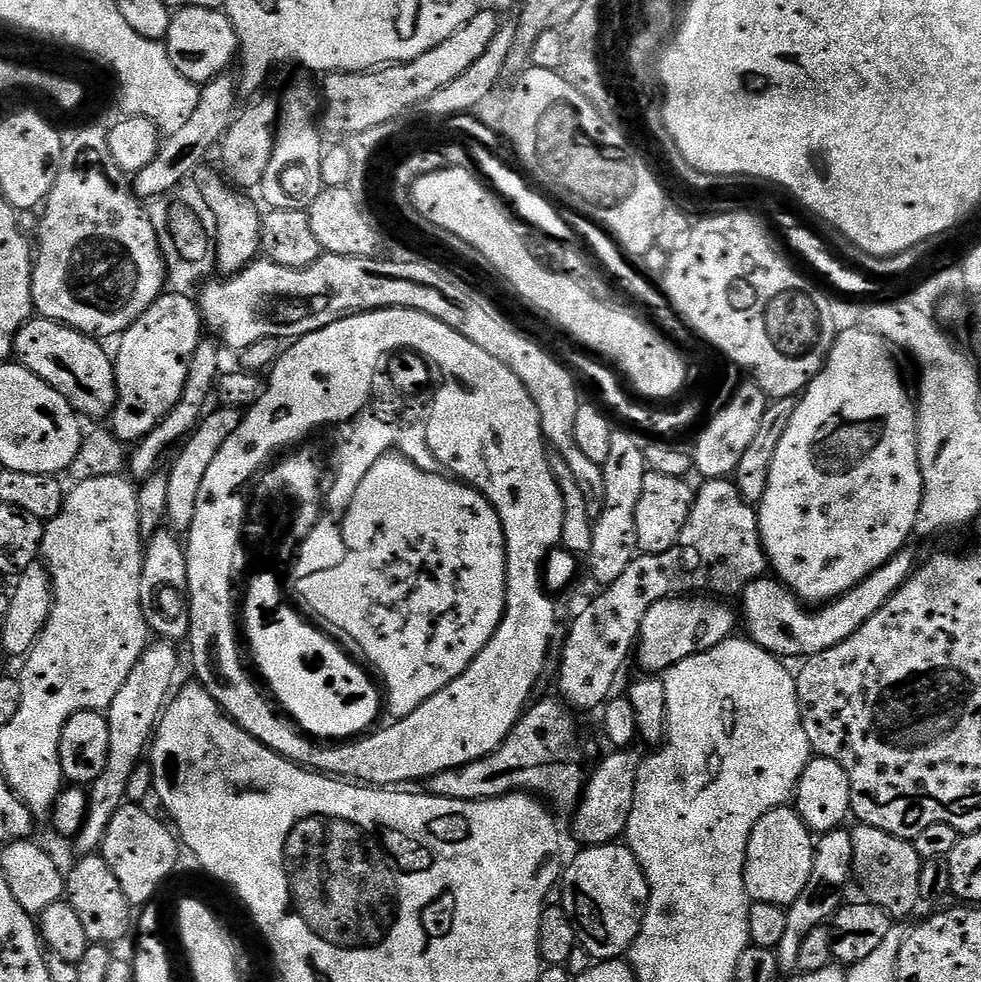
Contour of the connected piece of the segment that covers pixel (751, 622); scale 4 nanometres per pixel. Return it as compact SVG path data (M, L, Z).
M899 552L897 556L890 558L890 562L874 570L874 574L858 582L858 586L815 610L805 606L775 578L752 580L750 586L746 586L738 597L738 612L742 617L742 628L748 631L745 632L747 639L754 641L762 650L781 658L817 656L846 642L846 638L850 638L854 630L858 630L867 620L874 618L874 614L878 614L878 610L882 610L887 600L911 578L914 563L912 564L910 552Z

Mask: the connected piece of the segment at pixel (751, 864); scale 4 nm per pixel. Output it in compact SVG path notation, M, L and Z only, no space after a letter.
M795 807L775 808L762 814L746 846L744 881L748 899L758 904L792 904L794 898L798 898L798 894L806 890L806 882L810 882L815 853L814 834L796 813Z

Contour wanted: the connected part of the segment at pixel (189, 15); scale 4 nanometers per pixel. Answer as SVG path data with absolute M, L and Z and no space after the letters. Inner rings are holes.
M215 8L179 9L170 22L166 47L178 74L201 86L225 75L238 56L234 26L227 14Z

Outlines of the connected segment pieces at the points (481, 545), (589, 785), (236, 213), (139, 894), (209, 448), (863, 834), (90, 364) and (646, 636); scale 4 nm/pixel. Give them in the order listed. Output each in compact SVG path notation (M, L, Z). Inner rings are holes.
M398 459L379 460L378 466L368 472L361 488L352 488L350 496L356 496L356 500L350 500L350 506L343 515L344 528L348 528L348 536L344 536L344 564L332 564L332 568L328 568L328 564L320 564L320 572L312 573L312 576L304 572L304 576L300 576L300 592L304 592L304 600L312 608L316 608L321 615L328 616L334 624L340 624L345 631L352 632L352 636L356 636L356 640L364 644L365 652L376 660L376 664L380 664L380 672L384 672L384 676L388 676L388 684L392 684L391 690L386 694L387 711L389 708L393 712L391 715L396 718L408 716L418 710L422 702L434 698L438 690L461 676L470 662L474 662L476 655L484 649L486 642L490 642L497 617L502 614L501 597L504 596L506 585L499 524L480 496L473 495L473 492L465 488L455 488L455 485L432 479L431 476L421 476L414 468Z
M612 750L596 768L596 773L587 777L584 796L580 799L572 820L572 832L581 840L581 845L595 846L619 841L628 831L630 810L634 806L634 782L642 759L636 750Z
M209 166L198 168L194 174L200 194L208 206L216 224L216 232L214 228L214 260L219 268L223 271L223 275L235 276L242 269L247 268L261 251L260 246L260 230L262 222L261 209L247 197L247 193L236 189L217 172L217 174Z
M125 803L118 814L110 818L110 826L104 835L102 855L110 870L114 870L114 878L118 878L128 903L144 906L160 892L160 878L172 867L173 844L163 830L162 820L154 818L147 807L139 808L132 803Z
M217 407L217 412L210 411L191 432L186 440L179 445L176 461L168 473L168 492L166 497L167 523L171 531L177 534L187 534L194 522L194 509L198 507L198 489L202 487L202 478L206 478L206 470L210 470L210 462L218 450L226 443L226 438L238 430L242 419L241 413L235 408Z
M857 823L855 827L851 829L854 842L852 875L854 884L864 891L863 899L881 908L887 916L899 918L910 915L922 904L918 890L918 874L922 861L918 850L914 850L911 840L886 834L886 830L878 830L862 823Z
M33 318L20 327L16 335L14 356L42 382L46 382L62 398L70 402L81 417L93 416L100 420L111 417L116 407L116 369L113 357L103 348L99 339L59 324L57 320Z
M689 594L683 598L669 598L650 606L642 618L640 639L634 648L634 660L644 667L648 674L663 674L678 662L690 658L695 652L705 652L718 646L723 640L733 639L735 628L738 628L738 616L735 611L727 608L727 603L716 598L705 598L700 594Z

